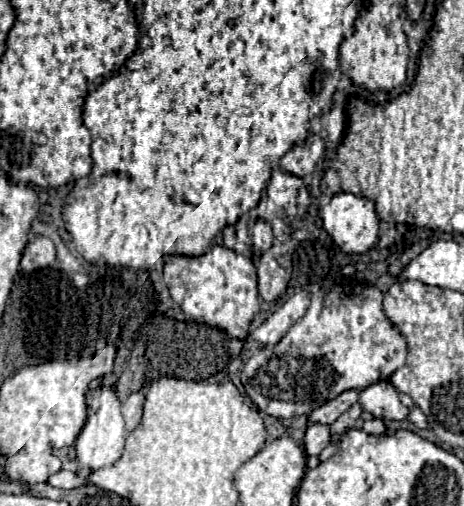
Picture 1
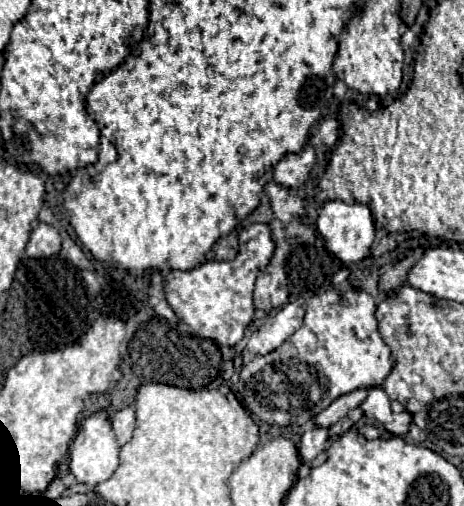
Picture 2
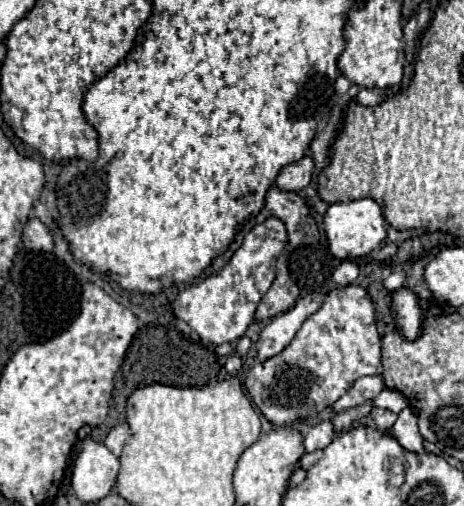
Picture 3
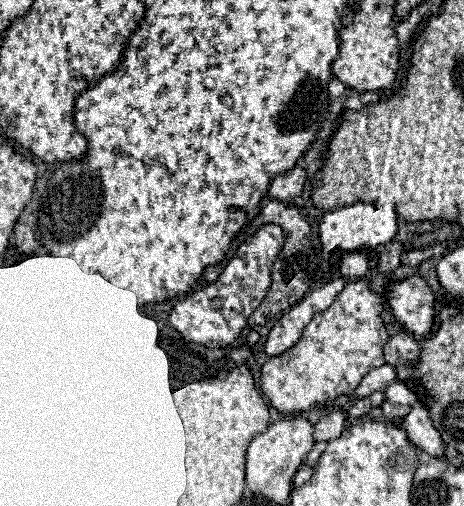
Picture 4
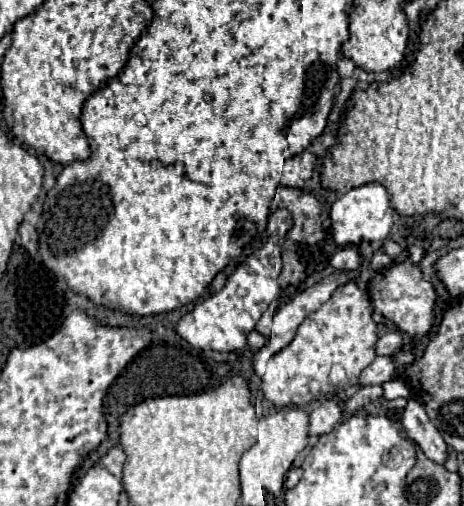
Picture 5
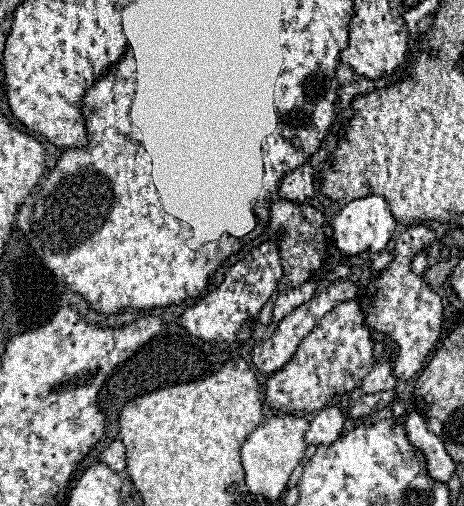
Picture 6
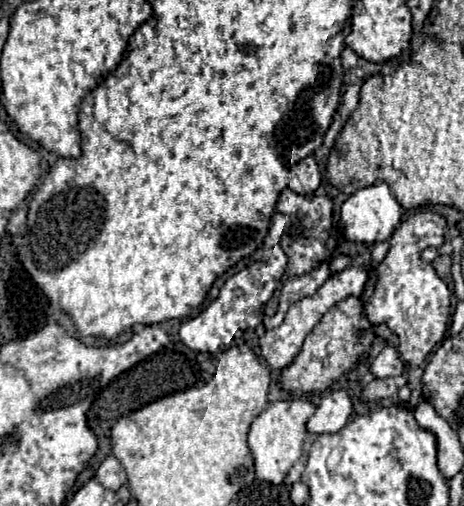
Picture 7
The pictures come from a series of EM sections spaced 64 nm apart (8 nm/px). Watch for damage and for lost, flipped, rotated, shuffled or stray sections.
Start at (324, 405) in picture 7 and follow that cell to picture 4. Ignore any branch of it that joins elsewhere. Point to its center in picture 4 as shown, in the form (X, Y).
(331, 427)

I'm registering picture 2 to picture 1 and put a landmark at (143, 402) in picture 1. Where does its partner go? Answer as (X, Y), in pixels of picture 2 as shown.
(136, 410)

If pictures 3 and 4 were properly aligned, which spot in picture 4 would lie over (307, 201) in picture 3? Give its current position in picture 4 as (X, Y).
(299, 207)

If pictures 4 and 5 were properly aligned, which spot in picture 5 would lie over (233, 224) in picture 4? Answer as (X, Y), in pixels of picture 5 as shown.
(240, 229)

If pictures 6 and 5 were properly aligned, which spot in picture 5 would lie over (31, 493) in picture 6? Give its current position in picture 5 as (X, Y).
(30, 504)

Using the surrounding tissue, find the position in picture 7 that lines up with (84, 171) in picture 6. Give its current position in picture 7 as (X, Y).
(80, 183)

